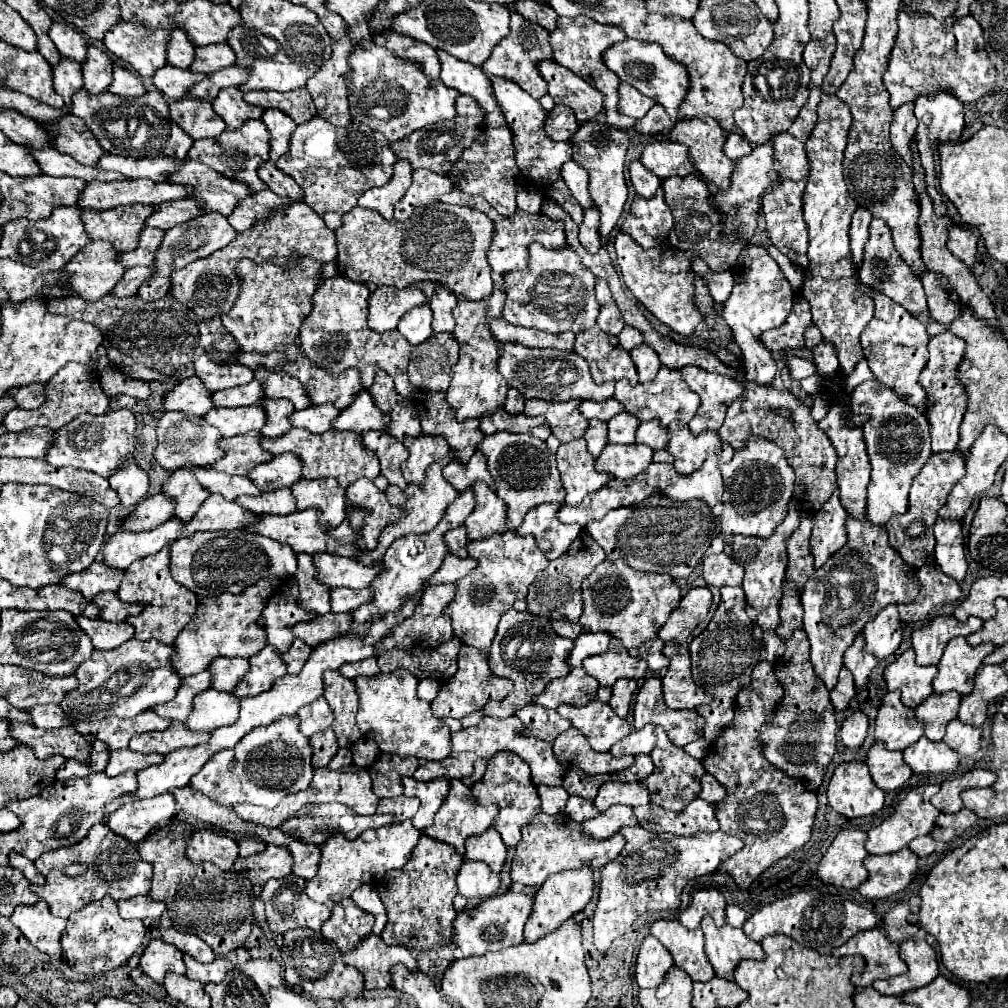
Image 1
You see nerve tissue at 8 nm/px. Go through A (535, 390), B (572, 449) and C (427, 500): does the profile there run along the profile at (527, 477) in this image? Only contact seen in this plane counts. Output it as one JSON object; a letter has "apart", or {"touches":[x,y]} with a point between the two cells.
{"A":"apart","B":{"touches":[559,477]},"C":"apart"}

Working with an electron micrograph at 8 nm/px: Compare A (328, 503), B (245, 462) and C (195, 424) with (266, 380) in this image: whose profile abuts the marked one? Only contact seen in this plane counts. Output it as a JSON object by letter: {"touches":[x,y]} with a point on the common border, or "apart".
{"A":"apart","B":"apart","C":"apart"}

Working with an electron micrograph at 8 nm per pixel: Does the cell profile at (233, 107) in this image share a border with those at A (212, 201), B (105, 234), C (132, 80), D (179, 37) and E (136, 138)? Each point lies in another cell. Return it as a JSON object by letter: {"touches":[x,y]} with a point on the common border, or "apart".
{"A":"apart","B":"apart","C":"apart","D":"apart","E":"apart"}

